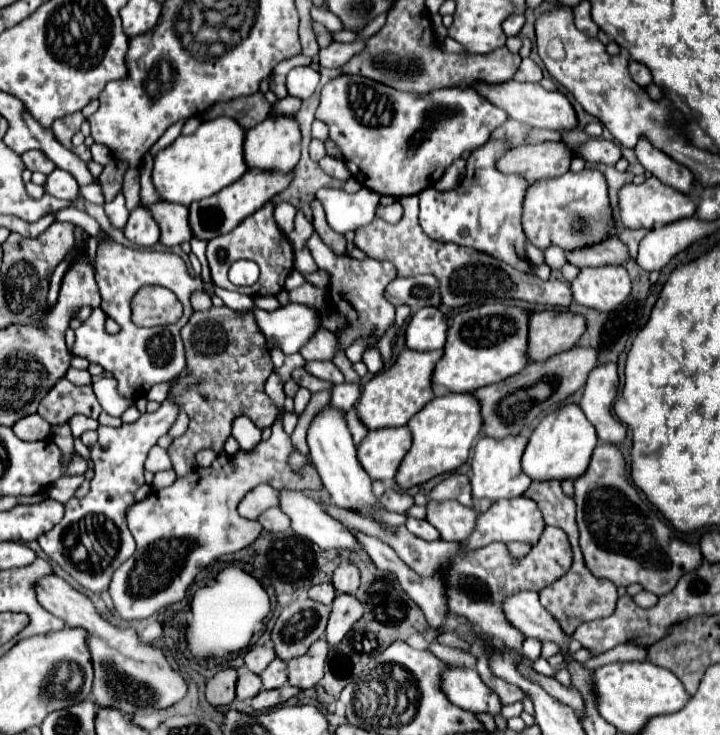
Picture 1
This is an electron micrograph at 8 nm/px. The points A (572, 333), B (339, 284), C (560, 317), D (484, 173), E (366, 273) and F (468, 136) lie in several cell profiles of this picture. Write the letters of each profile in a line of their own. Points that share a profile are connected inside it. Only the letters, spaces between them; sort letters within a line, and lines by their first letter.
A C
B E
D
F

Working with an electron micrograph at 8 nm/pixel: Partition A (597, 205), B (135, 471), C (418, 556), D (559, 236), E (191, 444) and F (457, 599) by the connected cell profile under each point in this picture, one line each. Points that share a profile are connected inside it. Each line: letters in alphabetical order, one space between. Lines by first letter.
A D
B
C F
E

